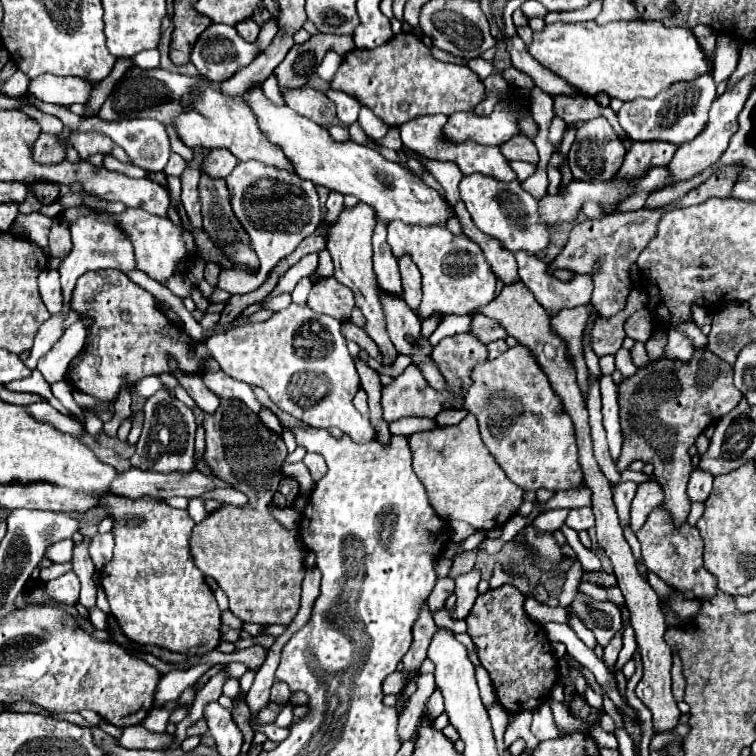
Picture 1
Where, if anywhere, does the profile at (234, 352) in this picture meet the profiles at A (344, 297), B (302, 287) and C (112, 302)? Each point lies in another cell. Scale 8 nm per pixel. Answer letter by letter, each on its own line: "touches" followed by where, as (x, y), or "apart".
A: touches (323, 313)
B: touches (298, 303)
C: touches (206, 348)

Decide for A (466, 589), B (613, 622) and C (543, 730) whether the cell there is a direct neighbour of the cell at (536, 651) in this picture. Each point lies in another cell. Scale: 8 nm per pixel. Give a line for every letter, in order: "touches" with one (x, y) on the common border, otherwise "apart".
A: touches (472, 606)
B: apart
C: touches (539, 705)

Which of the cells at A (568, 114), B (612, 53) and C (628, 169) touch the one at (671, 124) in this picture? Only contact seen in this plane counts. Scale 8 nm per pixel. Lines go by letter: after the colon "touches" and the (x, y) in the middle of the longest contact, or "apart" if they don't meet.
A: touches (620, 126)
B: touches (666, 88)
C: touches (656, 140)

